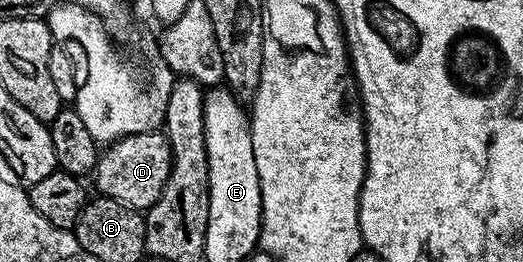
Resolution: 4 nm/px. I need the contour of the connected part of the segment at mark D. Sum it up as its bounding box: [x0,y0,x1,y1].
[91,131,173,210]

